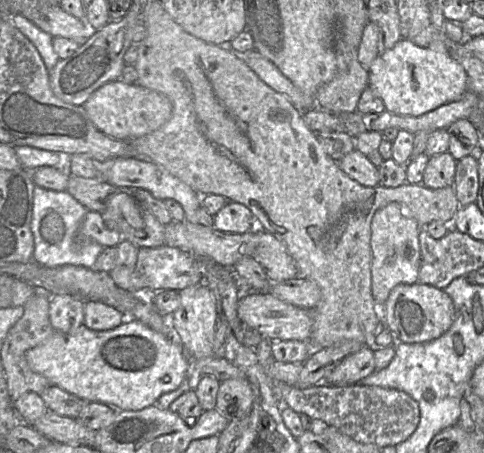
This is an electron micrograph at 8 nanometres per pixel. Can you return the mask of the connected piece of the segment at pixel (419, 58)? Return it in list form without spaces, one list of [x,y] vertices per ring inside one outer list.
[[[406,38],[400,39],[393,48],[386,50],[384,53],[379,54],[374,61],[371,63],[370,67],[368,68],[368,76],[369,76],[369,82],[368,87],[370,87],[375,94],[383,101],[385,110],[396,114],[400,116],[413,116],[413,117],[419,117],[423,114],[426,114],[428,112],[431,112],[438,107],[460,100],[462,96],[468,91],[467,89],[467,74],[465,72],[465,69],[463,66],[456,61],[448,52],[446,46],[443,42],[433,42],[429,47],[427,48],[421,48],[414,44],[411,40],[408,40]]]

